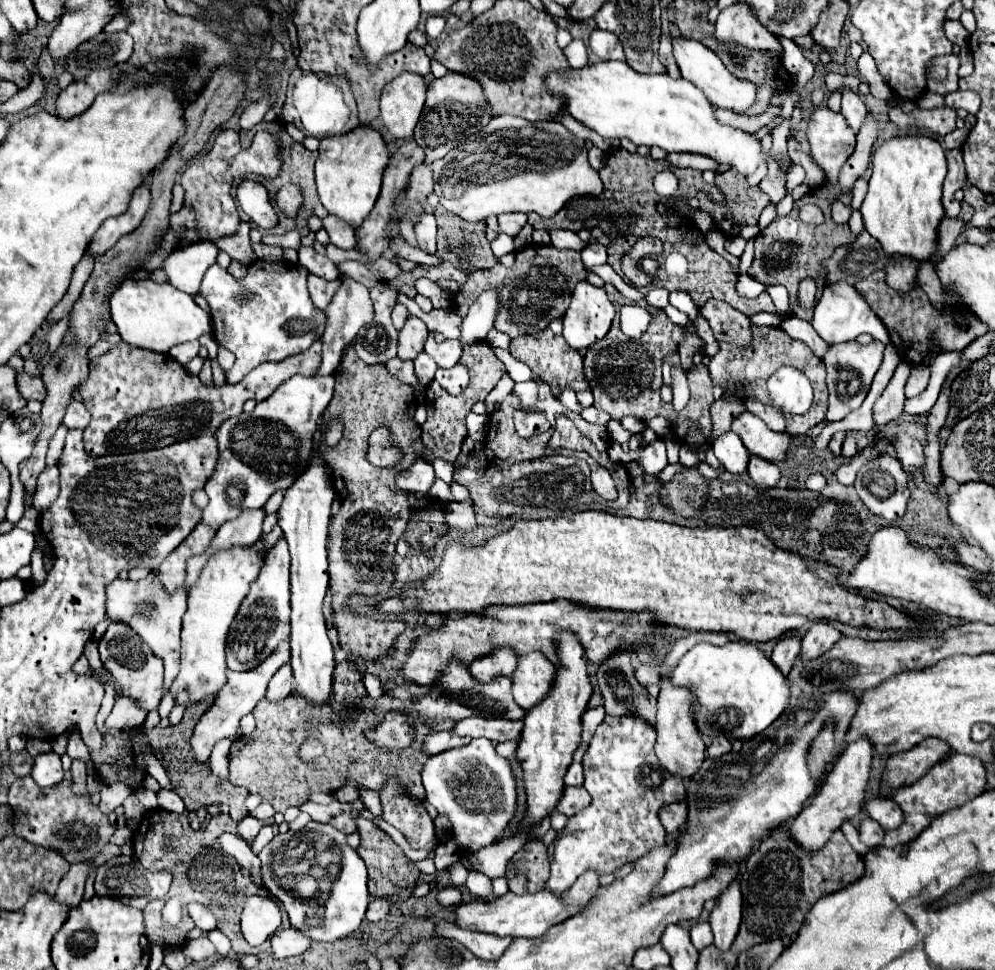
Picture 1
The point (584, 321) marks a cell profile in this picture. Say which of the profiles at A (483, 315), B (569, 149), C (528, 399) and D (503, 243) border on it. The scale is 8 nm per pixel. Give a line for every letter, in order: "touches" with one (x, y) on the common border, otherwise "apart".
A: apart
B: apart
C: apart
D: apart

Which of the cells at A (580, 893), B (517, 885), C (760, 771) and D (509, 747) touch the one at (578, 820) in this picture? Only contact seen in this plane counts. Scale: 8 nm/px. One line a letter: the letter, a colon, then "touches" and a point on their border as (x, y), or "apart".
A: touches (579, 876)
B: touches (549, 866)
C: touches (686, 790)
D: apart

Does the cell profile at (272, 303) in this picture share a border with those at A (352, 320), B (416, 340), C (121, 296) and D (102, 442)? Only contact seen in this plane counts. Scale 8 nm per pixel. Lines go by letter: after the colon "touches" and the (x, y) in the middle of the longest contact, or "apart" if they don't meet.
A: touches (324, 324)
B: apart
C: touches (211, 322)
D: touches (270, 361)

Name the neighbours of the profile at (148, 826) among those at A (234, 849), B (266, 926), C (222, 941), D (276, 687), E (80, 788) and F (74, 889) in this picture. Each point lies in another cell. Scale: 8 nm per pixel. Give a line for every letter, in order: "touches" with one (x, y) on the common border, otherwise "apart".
A: touches (224, 850)
B: touches (240, 915)
C: touches (224, 933)
D: apart
E: apart
F: apart

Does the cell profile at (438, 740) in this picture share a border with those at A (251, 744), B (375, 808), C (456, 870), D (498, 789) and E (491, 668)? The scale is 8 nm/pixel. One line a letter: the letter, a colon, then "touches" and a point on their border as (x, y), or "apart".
A: touches (423, 743)
B: apart
C: apart
D: touches (450, 748)
E: apart

